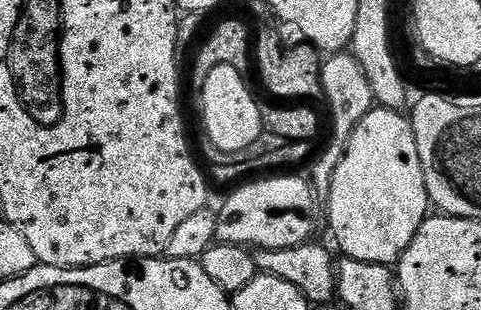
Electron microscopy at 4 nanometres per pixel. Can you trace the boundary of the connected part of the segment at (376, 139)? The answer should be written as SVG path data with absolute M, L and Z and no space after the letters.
M378 105L359 121L330 182L328 202L330 231L345 258L365 263L397 264L432 211L424 181L424 165L420 165L420 153L416 149L416 133L402 111L391 111L389 107Z

